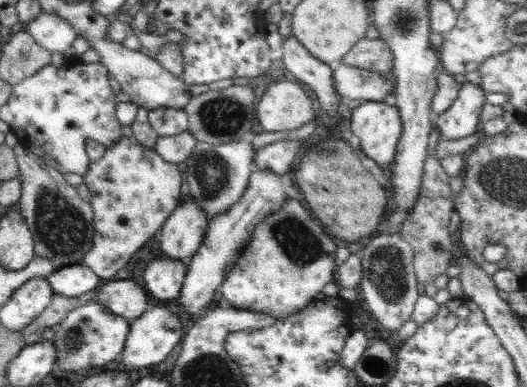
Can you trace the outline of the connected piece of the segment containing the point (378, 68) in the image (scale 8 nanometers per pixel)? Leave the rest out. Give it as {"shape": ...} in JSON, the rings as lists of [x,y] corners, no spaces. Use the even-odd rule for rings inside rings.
{"shape":[[[365,37],[359,39],[351,47],[351,51],[343,57],[342,61],[353,67],[389,75],[392,73],[393,53],[381,38],[369,39]]]}

